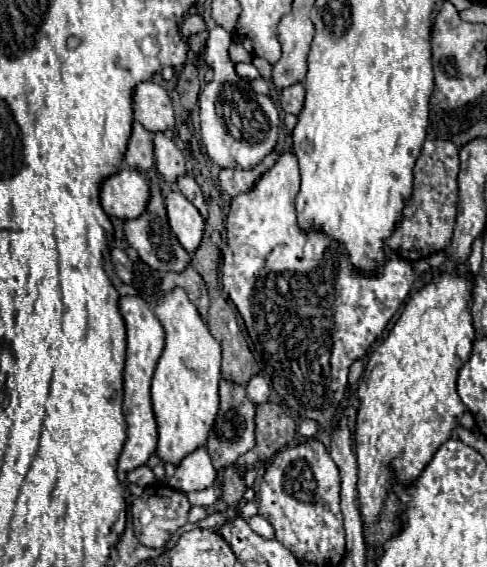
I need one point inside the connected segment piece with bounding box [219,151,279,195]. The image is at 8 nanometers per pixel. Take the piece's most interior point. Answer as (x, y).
(235, 181)

